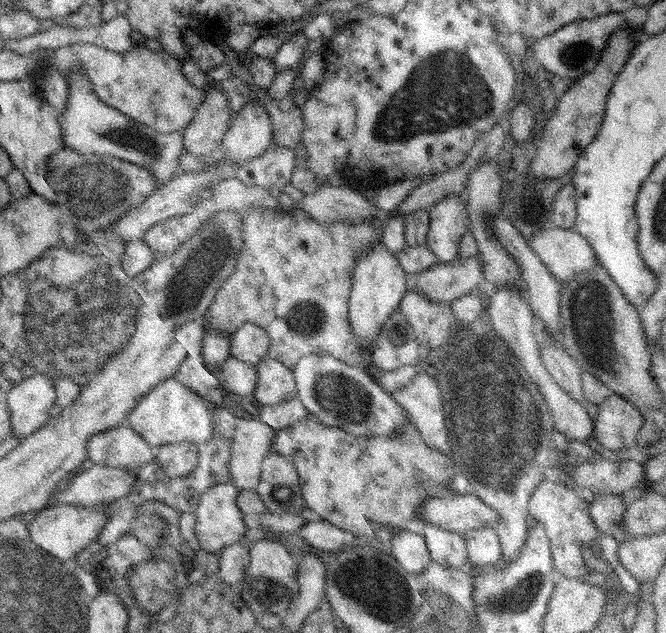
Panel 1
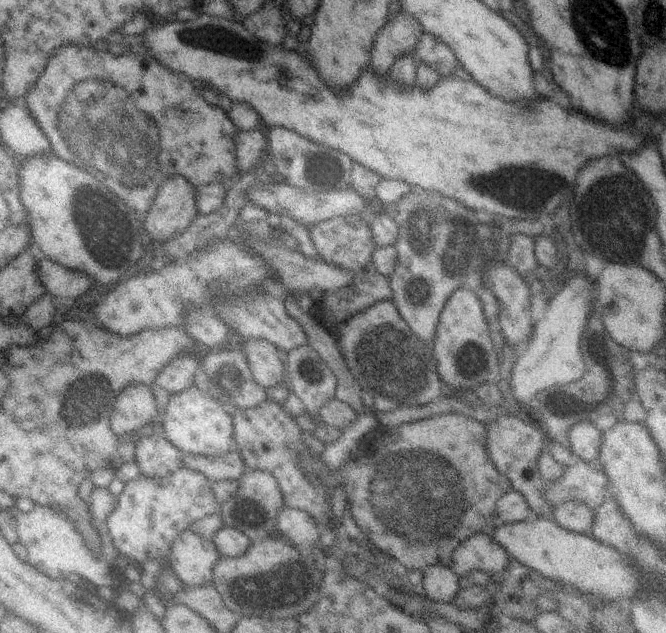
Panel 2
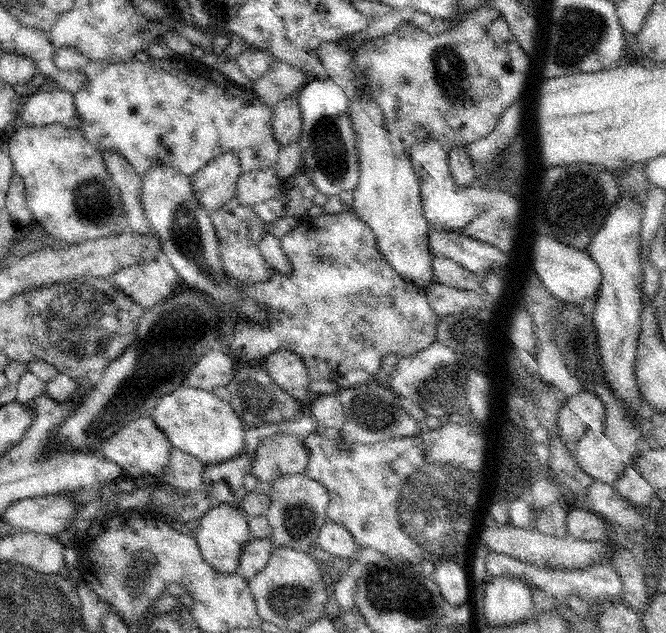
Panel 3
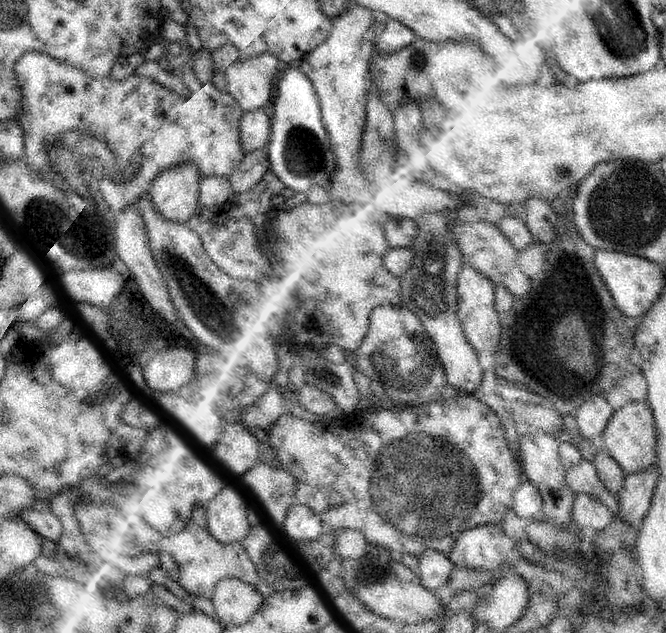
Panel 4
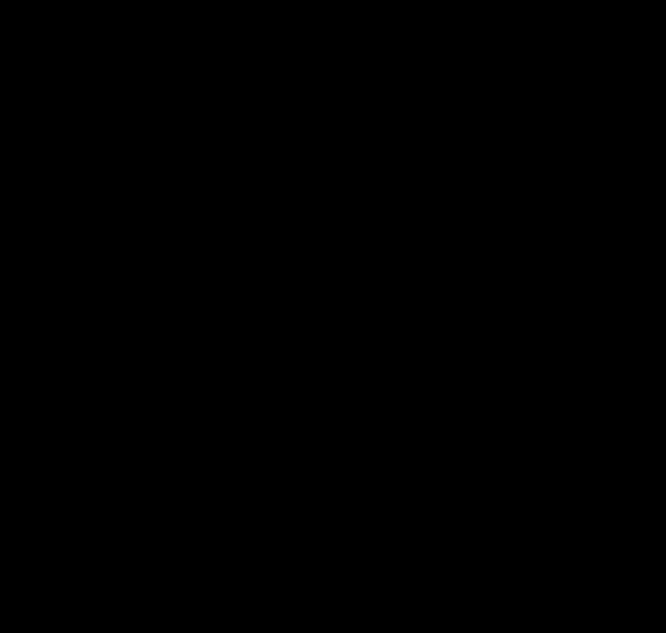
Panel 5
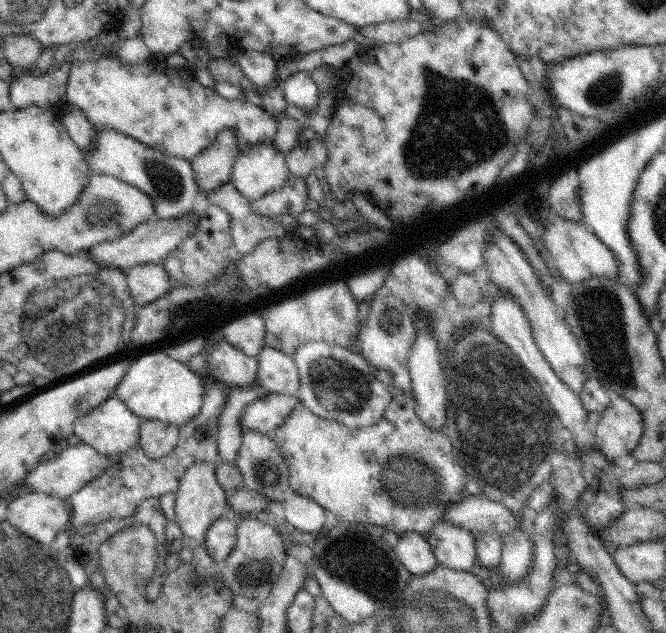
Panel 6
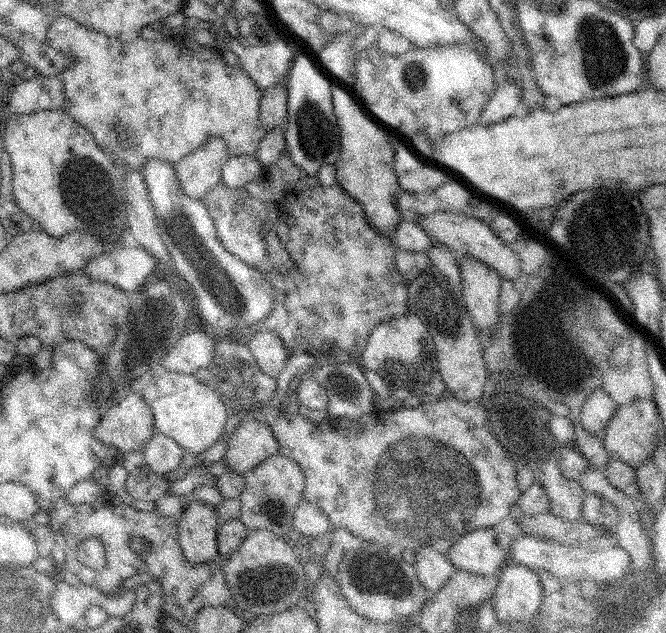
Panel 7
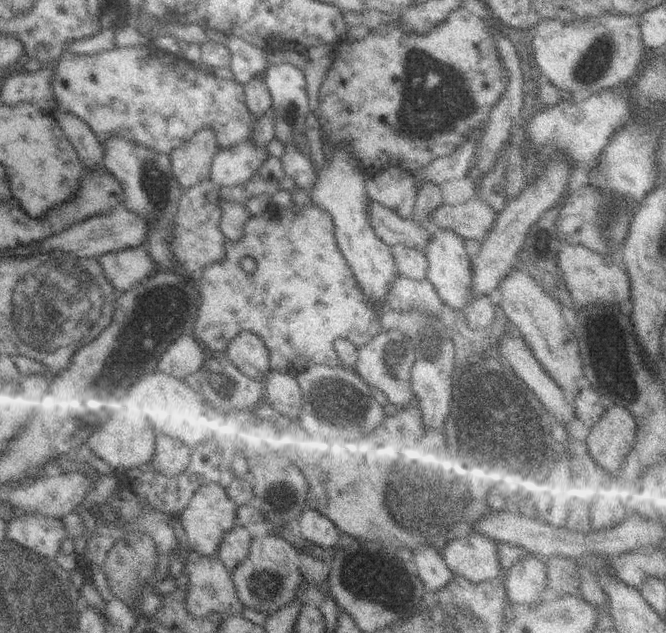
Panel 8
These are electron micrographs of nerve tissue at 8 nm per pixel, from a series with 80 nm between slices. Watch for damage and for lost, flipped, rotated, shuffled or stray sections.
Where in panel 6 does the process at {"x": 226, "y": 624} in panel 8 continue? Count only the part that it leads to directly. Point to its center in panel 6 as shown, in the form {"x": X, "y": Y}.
{"x": 239, "y": 628}

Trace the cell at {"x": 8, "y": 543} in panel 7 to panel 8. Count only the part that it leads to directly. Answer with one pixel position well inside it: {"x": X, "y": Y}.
{"x": 43, "y": 535}

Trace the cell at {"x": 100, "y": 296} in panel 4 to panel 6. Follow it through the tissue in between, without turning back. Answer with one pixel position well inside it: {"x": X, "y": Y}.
{"x": 146, "y": 283}

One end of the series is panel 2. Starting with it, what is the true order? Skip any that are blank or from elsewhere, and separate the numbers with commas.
2, 4, 7, 3, 8, 6, 1

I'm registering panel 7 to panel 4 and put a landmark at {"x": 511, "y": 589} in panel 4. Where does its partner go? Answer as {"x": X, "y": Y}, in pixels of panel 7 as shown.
{"x": 516, "y": 589}

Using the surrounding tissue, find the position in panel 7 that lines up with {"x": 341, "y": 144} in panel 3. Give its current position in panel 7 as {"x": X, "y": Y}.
{"x": 324, "y": 117}

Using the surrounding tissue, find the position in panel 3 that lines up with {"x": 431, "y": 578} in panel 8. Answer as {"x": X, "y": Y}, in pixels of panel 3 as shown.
{"x": 451, "y": 591}

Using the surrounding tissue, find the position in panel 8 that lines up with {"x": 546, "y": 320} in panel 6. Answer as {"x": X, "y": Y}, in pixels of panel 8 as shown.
{"x": 545, "y": 335}

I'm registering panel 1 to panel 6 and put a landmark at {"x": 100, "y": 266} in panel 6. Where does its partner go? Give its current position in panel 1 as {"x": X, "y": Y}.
{"x": 103, "y": 263}

